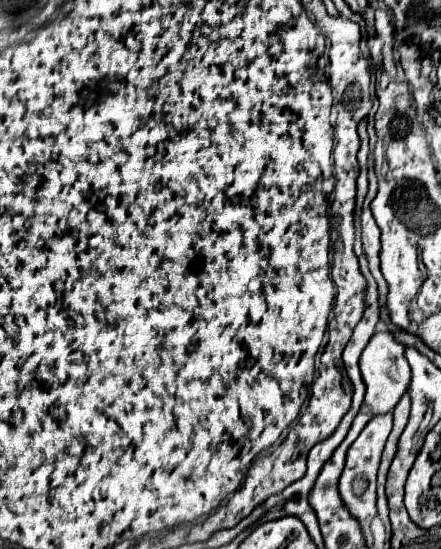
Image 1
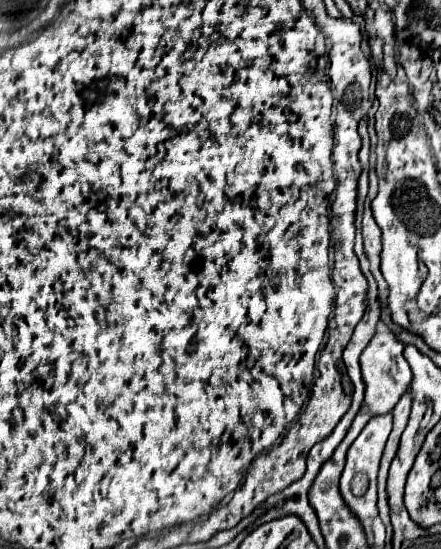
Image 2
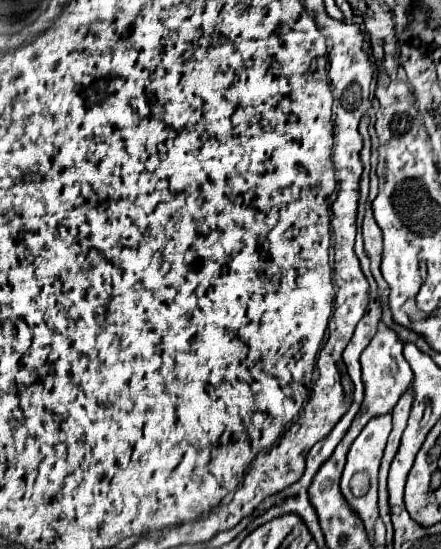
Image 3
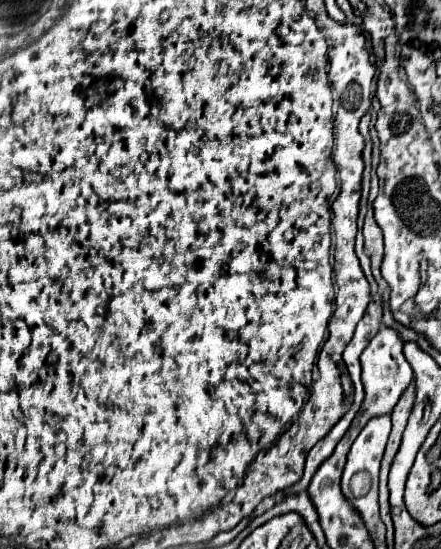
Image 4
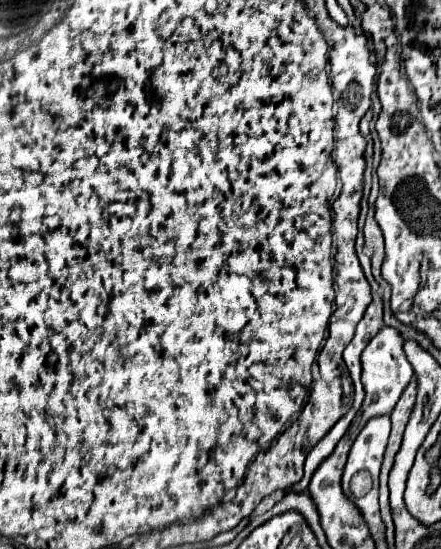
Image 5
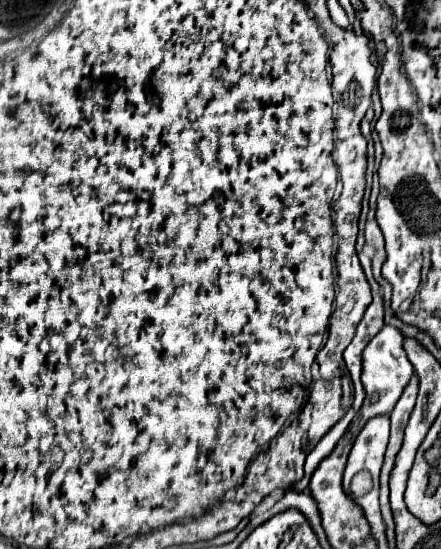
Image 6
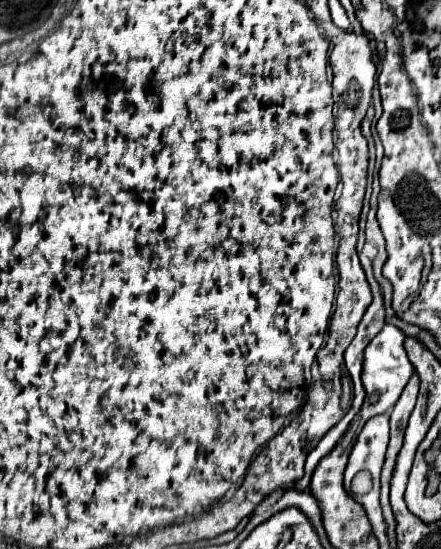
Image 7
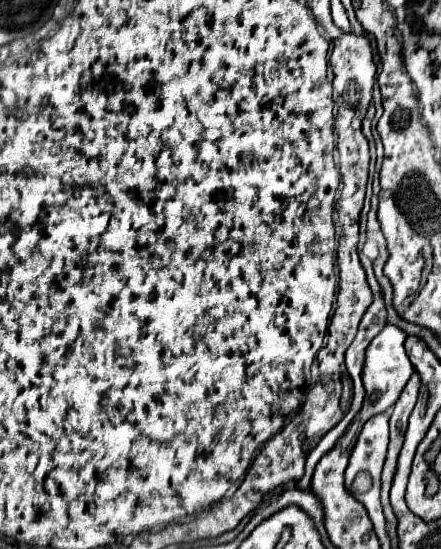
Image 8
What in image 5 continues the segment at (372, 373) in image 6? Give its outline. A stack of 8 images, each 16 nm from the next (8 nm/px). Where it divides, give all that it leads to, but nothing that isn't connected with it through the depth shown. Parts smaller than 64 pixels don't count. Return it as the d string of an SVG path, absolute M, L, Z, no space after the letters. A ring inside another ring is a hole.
M384 326L384 328L372 338L372 342L366 346L366 350L364 350L364 354L362 354L362 382L366 384L368 390L376 390L376 392L370 392L370 394L378 394L378 396L376 396L376 400L380 400L378 404L386 404L384 400L386 400L388 396L382 396L382 394L384 394L384 388L390 388L390 412L392 412L392 408L396 406L396 402L398 402L400 394L404 392L404 388L408 386L410 378L414 376L414 370L412 370L410 362L408 362L406 356L404 356L402 342L404 342L404 338L400 336L400 332L398 332L396 328ZM376 372L378 372L378 374L376 374ZM366 376L372 376L372 378L366 378ZM374 376L378 376L378 378L374 378Z

